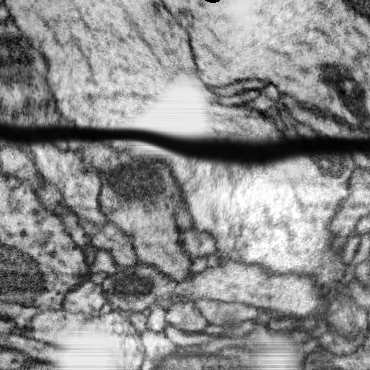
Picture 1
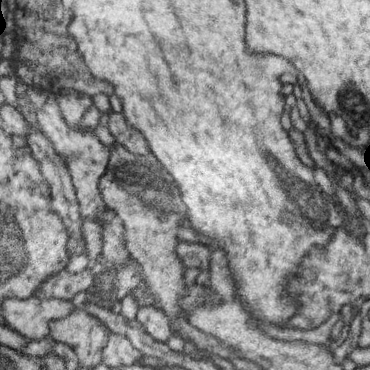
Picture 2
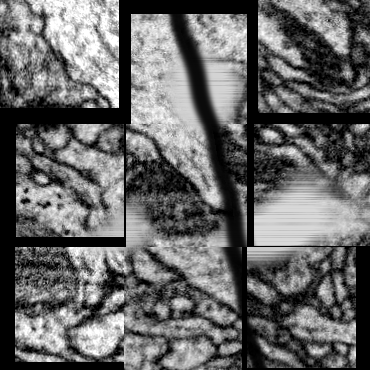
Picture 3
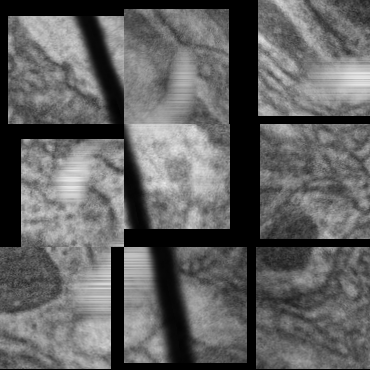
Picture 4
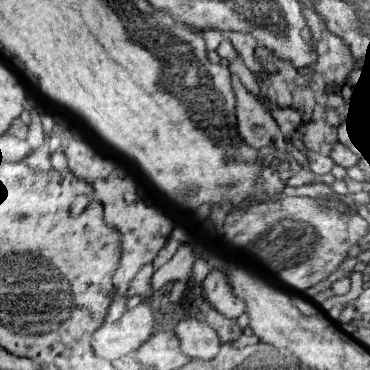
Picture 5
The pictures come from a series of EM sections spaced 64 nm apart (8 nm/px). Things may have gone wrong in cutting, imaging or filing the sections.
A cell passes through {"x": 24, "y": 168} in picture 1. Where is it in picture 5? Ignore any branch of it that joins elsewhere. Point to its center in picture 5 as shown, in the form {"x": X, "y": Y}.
{"x": 5, "y": 147}

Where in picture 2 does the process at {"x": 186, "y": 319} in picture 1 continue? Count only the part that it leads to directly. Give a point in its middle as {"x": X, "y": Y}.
{"x": 155, "y": 324}

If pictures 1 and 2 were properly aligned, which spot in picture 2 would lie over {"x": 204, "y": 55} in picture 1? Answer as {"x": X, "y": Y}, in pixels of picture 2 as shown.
{"x": 256, "y": 25}

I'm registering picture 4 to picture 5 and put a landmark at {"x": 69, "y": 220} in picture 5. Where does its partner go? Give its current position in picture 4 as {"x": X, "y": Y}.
{"x": 85, "y": 225}

